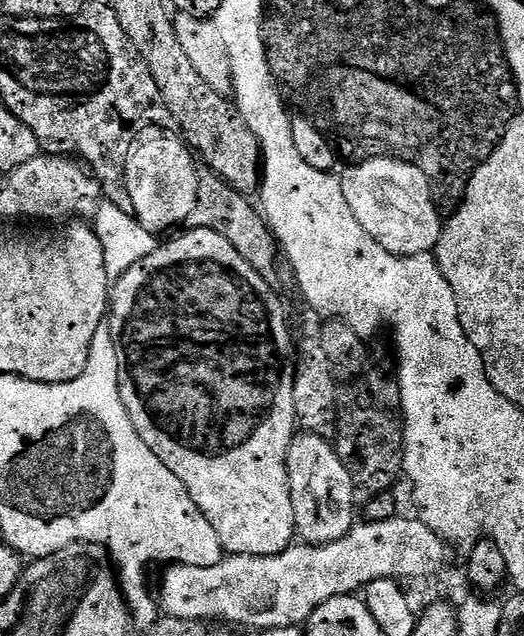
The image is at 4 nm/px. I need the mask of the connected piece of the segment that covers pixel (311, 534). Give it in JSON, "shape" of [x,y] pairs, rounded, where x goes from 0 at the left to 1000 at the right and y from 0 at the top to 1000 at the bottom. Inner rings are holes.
{"shape":[[[594,679],[563,684],[550,708],[546,737],[550,739],[561,827],[567,841],[586,855],[632,855],[656,846],[656,840],[664,840],[679,822],[679,813],[676,813],[676,805],[679,811],[679,792],[676,799],[679,769],[656,726],[645,717],[643,703],[624,687],[605,686]]]}

